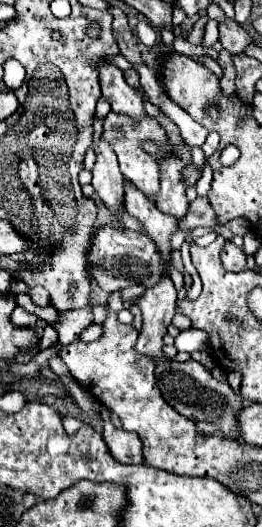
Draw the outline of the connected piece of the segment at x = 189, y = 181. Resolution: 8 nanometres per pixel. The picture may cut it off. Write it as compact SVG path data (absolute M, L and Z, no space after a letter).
M189 163L189 165L183 167L181 175L183 175L185 187L195 187L195 183L197 183L199 177L201 177L201 167L197 167L195 163Z

